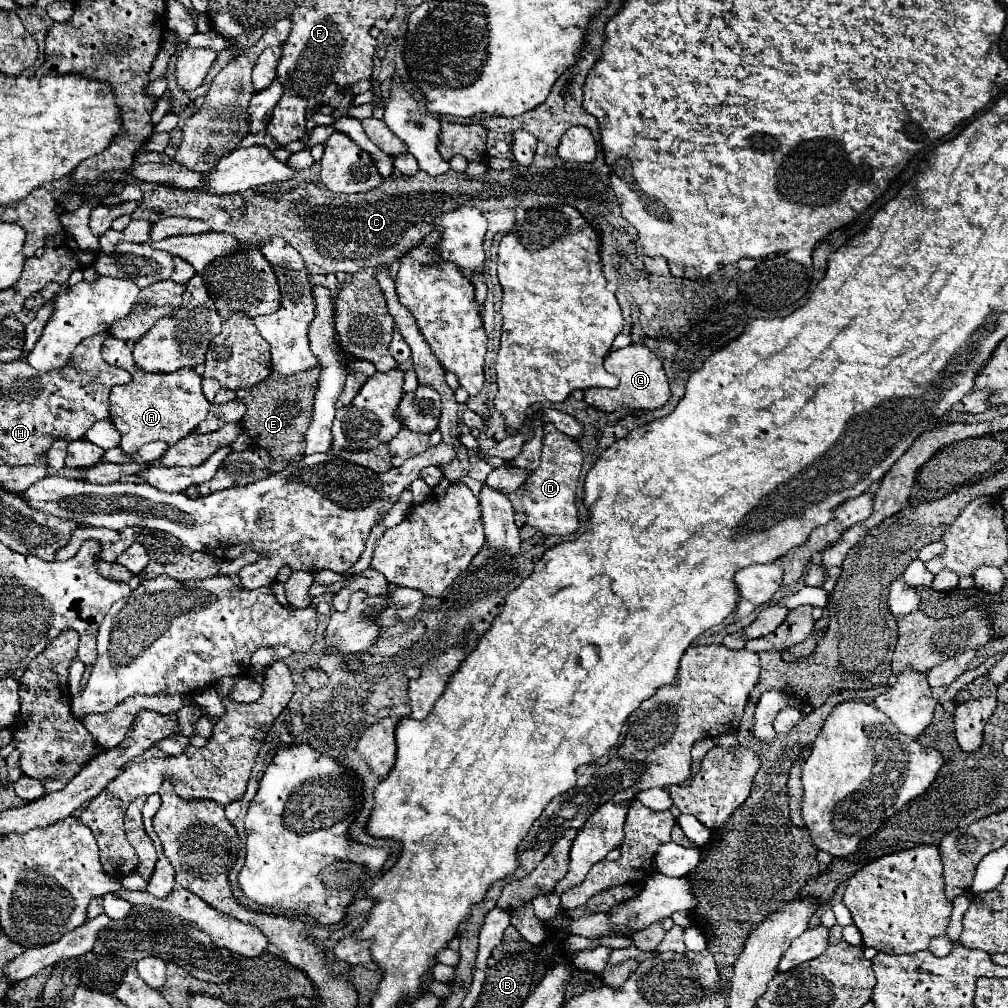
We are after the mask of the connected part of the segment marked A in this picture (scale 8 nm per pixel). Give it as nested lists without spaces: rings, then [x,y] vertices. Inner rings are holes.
[[[108,337],[102,349],[102,359],[132,373],[132,381],[128,385],[114,385],[110,393],[110,421],[122,435],[120,447],[130,455],[150,441],[164,441],[168,445],[174,445],[176,441],[192,433],[200,425],[200,421],[206,419],[210,407],[200,387],[202,377],[194,369],[180,369],[160,375],[138,371],[136,363],[132,361],[132,347],[134,343]]]

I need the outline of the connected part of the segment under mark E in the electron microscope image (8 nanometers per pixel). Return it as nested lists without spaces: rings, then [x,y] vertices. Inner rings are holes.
[[[320,365],[302,373],[294,373],[290,377],[282,377],[278,373],[270,373],[266,381],[254,385],[254,389],[240,389],[238,401],[244,401],[246,415],[242,417],[242,427],[248,431],[254,445],[262,445],[268,449],[272,457],[270,473],[282,471],[286,465],[300,461],[304,457],[304,435],[310,427],[314,413],[314,393],[318,387]]]

